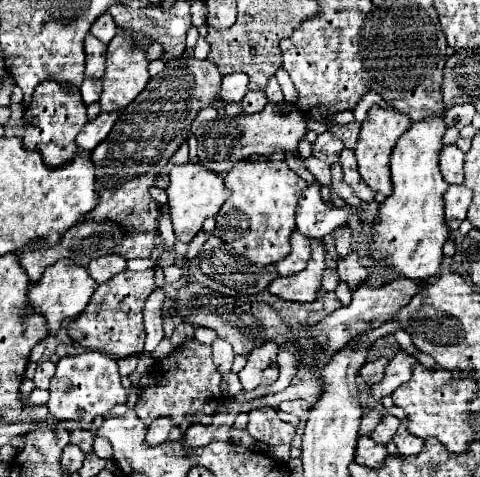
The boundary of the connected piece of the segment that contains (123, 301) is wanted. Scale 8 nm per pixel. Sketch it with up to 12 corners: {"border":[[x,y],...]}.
{"border":[[154,272],[100,284],[68,324],[82,348],[142,352]]}

